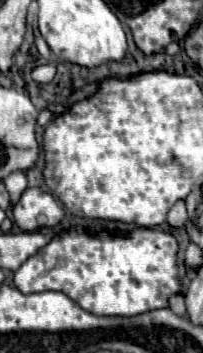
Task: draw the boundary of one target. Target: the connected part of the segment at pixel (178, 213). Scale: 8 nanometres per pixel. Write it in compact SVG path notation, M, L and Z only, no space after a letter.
M179 200L179 202L175 202L175 206L171 208L167 222L169 222L173 228L179 228L179 226L183 226L183 224L185 224L185 220L187 220L185 200Z

